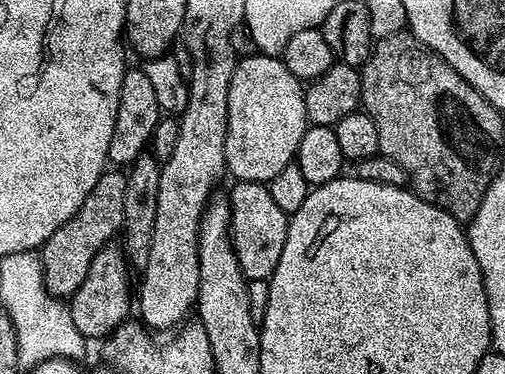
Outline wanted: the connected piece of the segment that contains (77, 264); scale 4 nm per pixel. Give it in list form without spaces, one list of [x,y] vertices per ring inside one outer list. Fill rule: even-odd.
[[[118,169],[107,170],[102,179],[96,181],[92,193],[84,197],[84,205],[80,205],[74,216],[64,221],[64,225],[60,225],[60,229],[56,229],[56,233],[52,233],[52,237],[42,243],[40,254],[44,265],[44,285],[48,293],[66,301],[76,293],[76,289],[80,289],[80,285],[84,285],[84,277],[88,277],[92,257],[104,250],[113,240],[110,238],[114,234],[117,236],[122,230],[125,188],[125,174]]]

